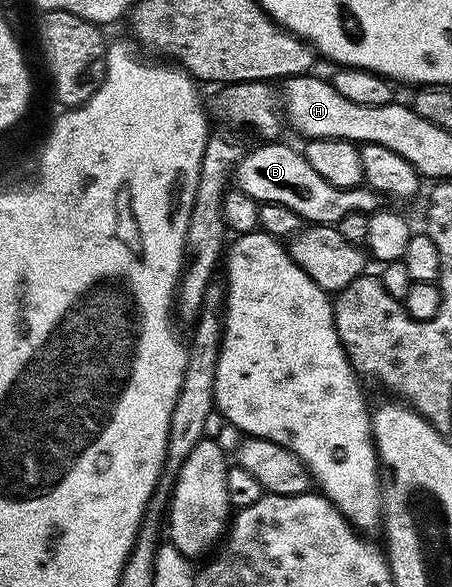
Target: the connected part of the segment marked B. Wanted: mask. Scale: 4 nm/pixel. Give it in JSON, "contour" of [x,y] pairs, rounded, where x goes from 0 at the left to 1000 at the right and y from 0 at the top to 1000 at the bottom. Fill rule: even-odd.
{"contour":[[[577,244],[555,261],[542,261],[518,286],[520,319],[575,348],[569,371],[577,394],[608,405],[642,405],[664,395],[673,378],[679,383],[748,385],[763,368],[781,361],[816,365],[838,359],[841,334],[825,320],[754,320],[717,310],[717,303],[681,283],[675,264],[662,254],[655,257],[628,244]]]}

